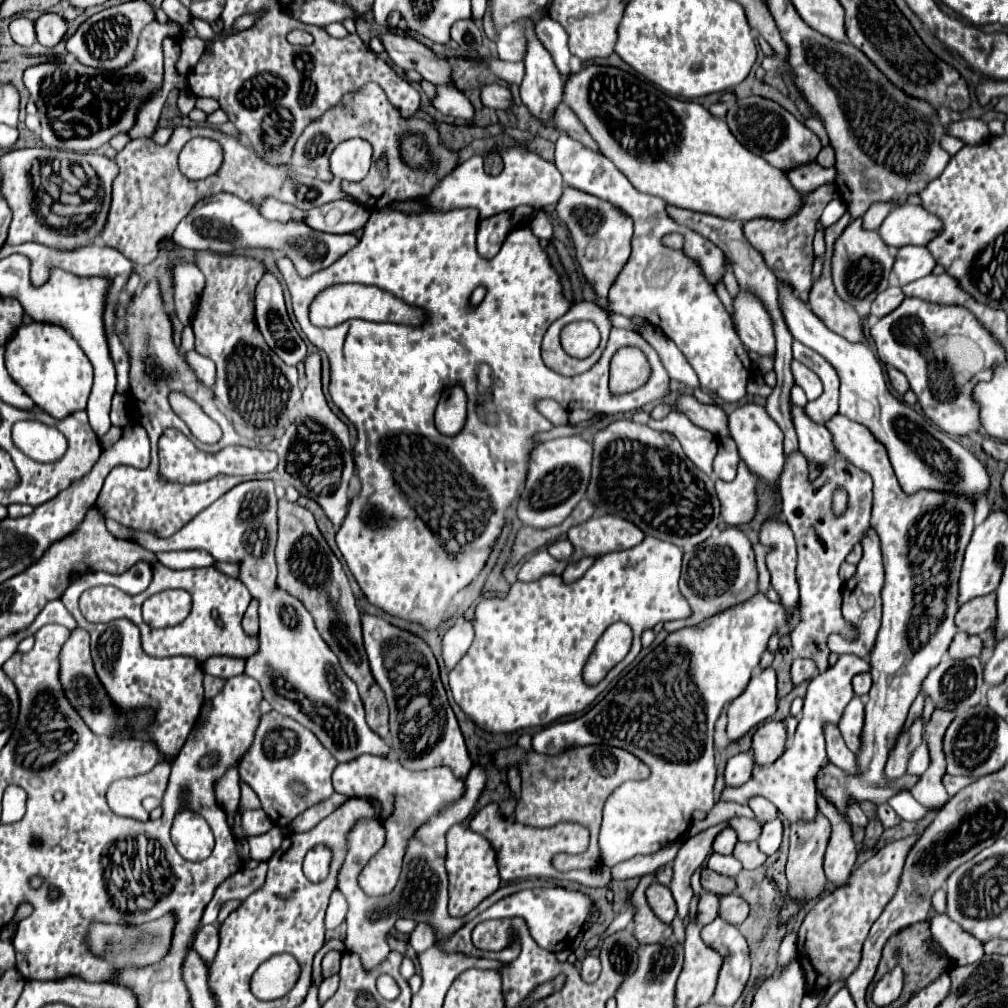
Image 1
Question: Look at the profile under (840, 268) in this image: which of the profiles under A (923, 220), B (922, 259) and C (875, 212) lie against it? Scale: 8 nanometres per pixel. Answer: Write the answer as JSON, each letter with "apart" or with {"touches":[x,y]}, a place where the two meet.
{"A":{"touches":[882,239]},"B":{"touches":[892,267]},"C":{"touches":[867,229]}}

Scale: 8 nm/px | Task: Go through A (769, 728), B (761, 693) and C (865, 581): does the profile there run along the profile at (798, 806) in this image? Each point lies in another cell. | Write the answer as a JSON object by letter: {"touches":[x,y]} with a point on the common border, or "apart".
{"A":{"touches":[773,762]},"B":"apart","C":{"touches":[855,655]}}

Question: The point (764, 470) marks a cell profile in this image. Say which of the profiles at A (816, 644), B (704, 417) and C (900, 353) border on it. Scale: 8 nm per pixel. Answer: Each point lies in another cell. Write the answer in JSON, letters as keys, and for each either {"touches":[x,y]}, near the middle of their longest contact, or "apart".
{"A":{"touches":[781,470]},"B":{"touches":[728,426]},"C":"apart"}

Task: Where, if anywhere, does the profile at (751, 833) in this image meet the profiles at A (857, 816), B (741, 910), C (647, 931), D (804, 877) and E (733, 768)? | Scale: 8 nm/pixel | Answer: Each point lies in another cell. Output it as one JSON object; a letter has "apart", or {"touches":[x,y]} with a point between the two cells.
{"A":"apart","B":"apart","C":"apart","D":"apart","E":"apart"}

